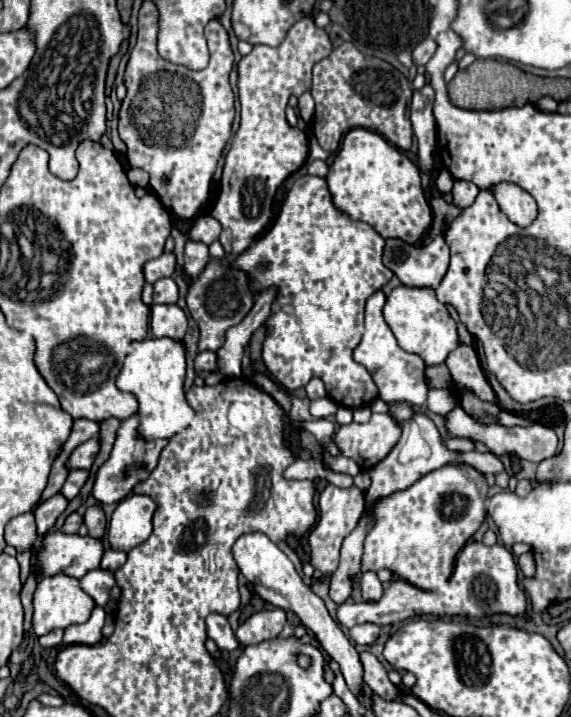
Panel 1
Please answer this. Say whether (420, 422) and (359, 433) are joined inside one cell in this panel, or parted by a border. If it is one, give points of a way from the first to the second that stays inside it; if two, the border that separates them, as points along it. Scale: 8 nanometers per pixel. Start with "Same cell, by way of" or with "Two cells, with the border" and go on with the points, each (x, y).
Two cells, with the border (366, 470), (378, 464), (398, 443), (401, 430), (398, 428), (395, 420)

